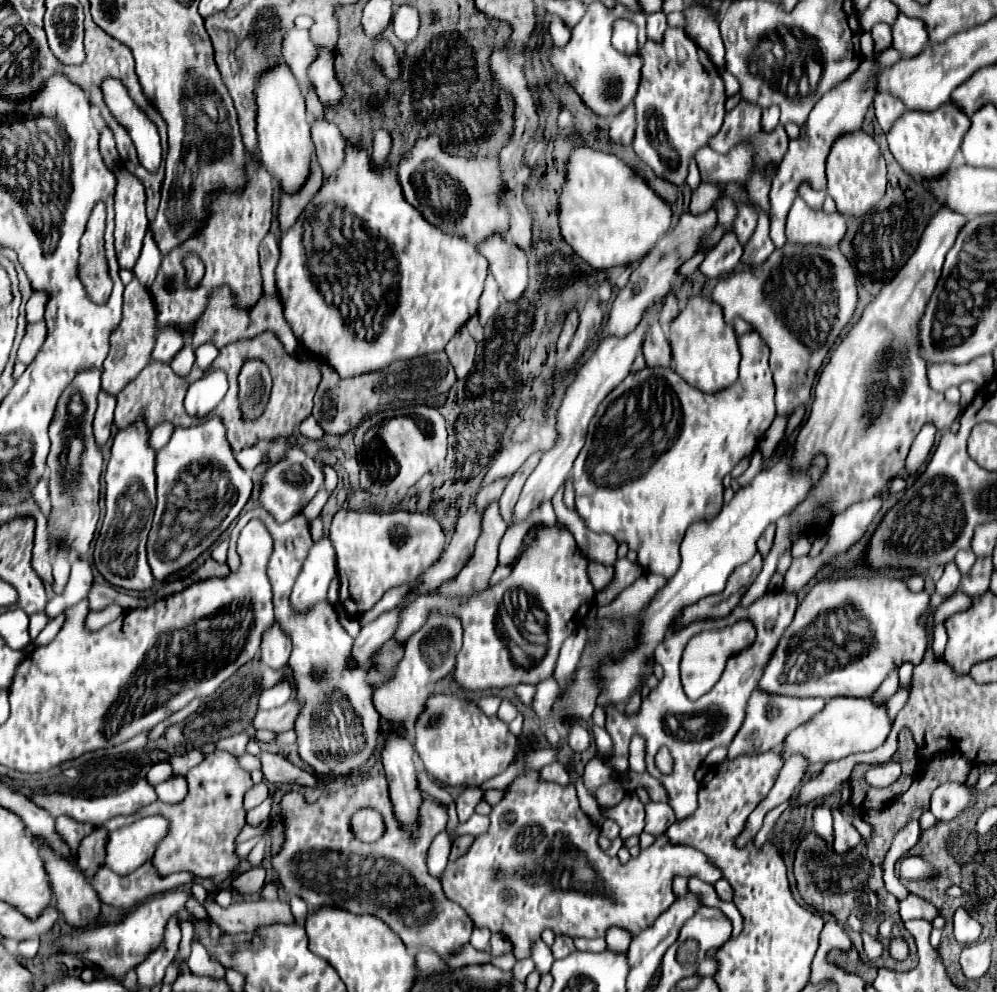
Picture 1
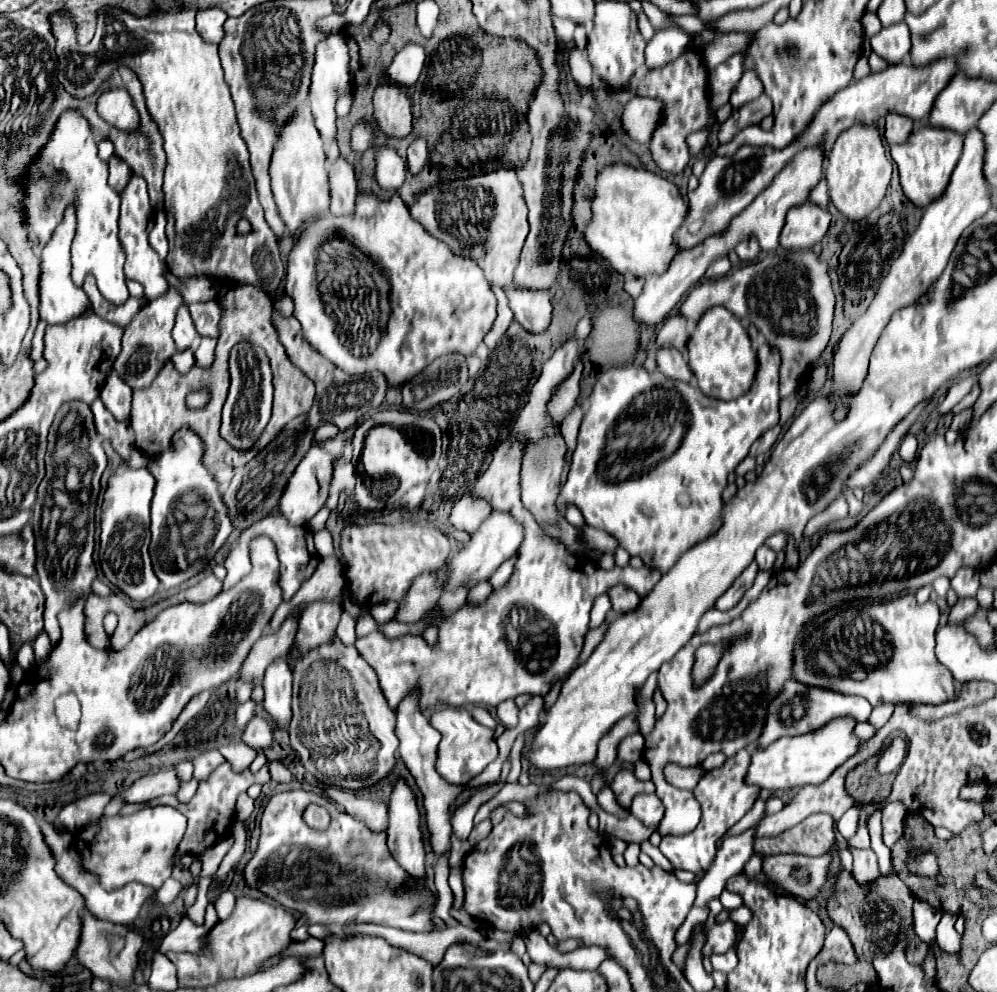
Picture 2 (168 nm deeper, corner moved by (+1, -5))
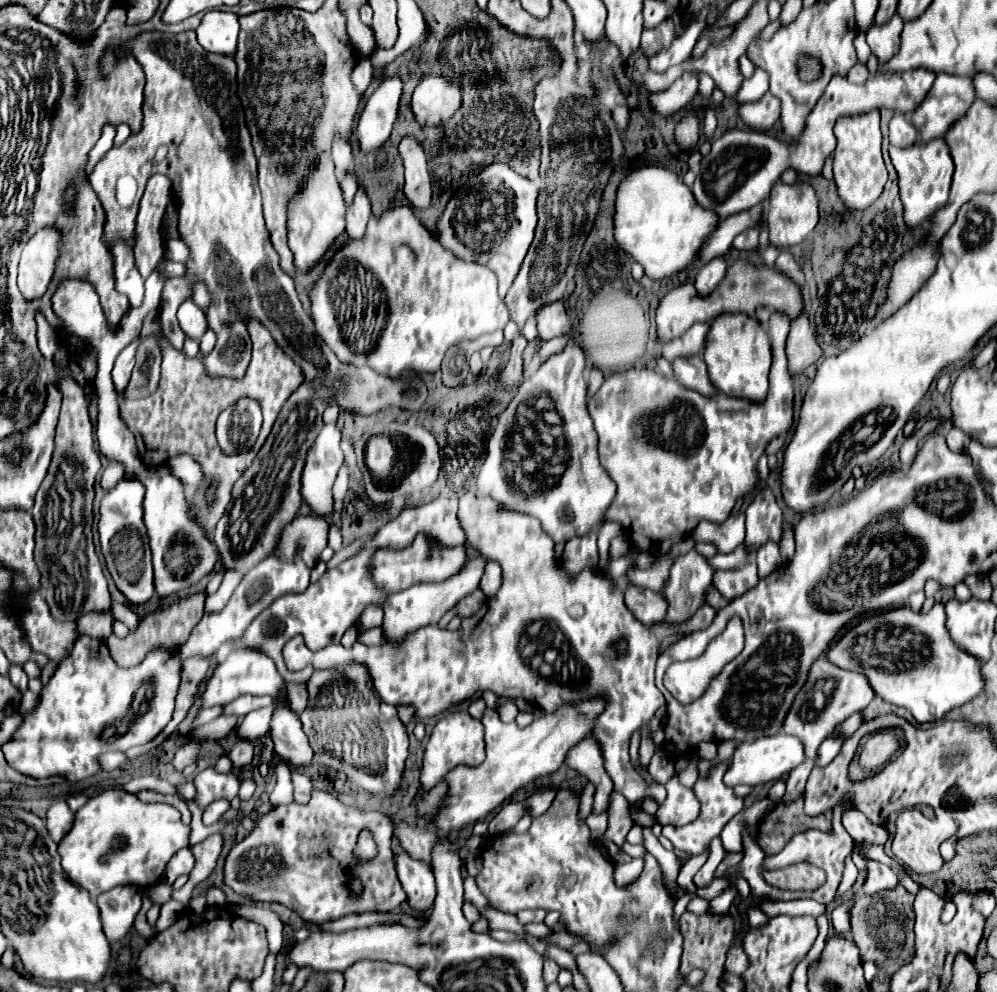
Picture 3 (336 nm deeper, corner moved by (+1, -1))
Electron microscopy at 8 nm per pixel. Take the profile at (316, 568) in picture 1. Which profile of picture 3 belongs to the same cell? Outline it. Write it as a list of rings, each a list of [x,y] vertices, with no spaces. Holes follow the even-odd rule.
[[[256,649],[250,651],[234,651],[228,655],[226,661],[218,663],[218,669],[206,679],[206,687],[202,693],[202,707],[214,707],[214,705],[224,705],[234,701],[240,695],[270,695],[276,697],[280,691],[284,691],[286,683],[276,671],[276,665],[272,659],[262,655]]]

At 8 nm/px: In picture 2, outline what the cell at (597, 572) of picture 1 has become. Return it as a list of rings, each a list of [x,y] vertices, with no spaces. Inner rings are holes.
[[[614,585],[614,587],[610,587],[608,589],[608,597],[610,597],[612,609],[616,613],[628,613],[628,611],[636,609],[636,605],[640,603],[640,595],[636,595],[626,585]]]

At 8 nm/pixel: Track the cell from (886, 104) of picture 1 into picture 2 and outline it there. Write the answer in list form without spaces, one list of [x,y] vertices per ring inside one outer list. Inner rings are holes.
[[[888,113],[886,115],[886,141],[888,143],[904,143],[908,139],[908,135],[914,129],[914,121],[904,117],[904,115],[896,115],[896,113]]]

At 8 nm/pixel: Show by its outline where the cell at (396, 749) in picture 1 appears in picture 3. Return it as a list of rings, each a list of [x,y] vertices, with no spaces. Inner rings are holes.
[[[400,853],[396,859],[396,871],[402,889],[408,895],[408,905],[418,915],[430,913],[436,899],[436,883],[428,863],[412,859],[408,853]]]

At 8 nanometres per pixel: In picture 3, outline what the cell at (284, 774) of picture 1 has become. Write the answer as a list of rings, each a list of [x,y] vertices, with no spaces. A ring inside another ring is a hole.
[[[404,821],[394,823],[394,831],[396,831],[396,835],[398,835],[398,839],[400,839],[400,843],[408,855],[412,855],[414,859],[430,863],[432,847],[440,841],[438,835],[434,835],[434,831],[410,827]]]

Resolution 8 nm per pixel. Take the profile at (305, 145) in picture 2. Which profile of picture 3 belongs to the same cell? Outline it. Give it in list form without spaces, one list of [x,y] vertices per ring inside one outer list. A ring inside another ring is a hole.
[[[324,155],[314,167],[304,191],[290,203],[288,211],[288,245],[294,253],[294,263],[302,273],[310,273],[324,257],[332,255],[338,249],[342,239],[346,239],[344,215],[346,203],[334,173],[334,163],[328,155]]]

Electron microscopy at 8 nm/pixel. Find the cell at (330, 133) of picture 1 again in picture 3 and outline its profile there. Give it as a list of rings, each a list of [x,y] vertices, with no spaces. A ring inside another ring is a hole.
[[[360,189],[354,197],[354,203],[350,205],[348,213],[346,213],[346,229],[348,229],[348,237],[350,239],[362,239],[368,219],[372,217],[370,211],[370,201],[364,193],[364,189]]]

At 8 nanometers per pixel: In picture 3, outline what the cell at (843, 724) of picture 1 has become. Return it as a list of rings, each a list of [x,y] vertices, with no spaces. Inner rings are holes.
[[[778,733],[774,737],[760,737],[754,741],[744,741],[738,743],[728,771],[724,775],[724,783],[728,787],[736,787],[736,785],[760,785],[760,783],[768,783],[768,781],[776,781],[780,779],[782,773],[792,771],[796,765],[800,765],[804,761],[804,747],[798,739],[794,739],[792,735],[786,733]]]

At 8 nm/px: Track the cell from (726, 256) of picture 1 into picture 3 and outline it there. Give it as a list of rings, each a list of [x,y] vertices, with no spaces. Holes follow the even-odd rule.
[[[716,257],[710,263],[706,263],[696,275],[698,295],[708,295],[708,291],[712,291],[720,283],[720,279],[724,279],[724,271],[726,271],[726,261],[722,257]]]

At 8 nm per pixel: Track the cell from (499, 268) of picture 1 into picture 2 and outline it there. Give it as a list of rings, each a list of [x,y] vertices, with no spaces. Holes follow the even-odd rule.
[[[516,285],[504,287],[504,293],[510,301],[510,309],[514,319],[530,333],[540,333],[550,323],[550,293],[548,291],[532,291]]]

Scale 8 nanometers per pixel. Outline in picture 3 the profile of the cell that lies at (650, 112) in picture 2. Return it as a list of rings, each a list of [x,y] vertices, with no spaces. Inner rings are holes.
[[[698,71],[684,73],[668,89],[650,95],[652,107],[658,113],[662,113],[662,115],[676,113],[678,109],[682,109],[684,105],[688,105],[692,101],[692,97],[698,93],[698,79],[700,79],[700,73]]]

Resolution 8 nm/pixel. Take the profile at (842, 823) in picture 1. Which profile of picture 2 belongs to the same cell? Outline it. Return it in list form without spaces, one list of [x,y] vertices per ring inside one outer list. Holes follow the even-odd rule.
[[[848,845],[848,851],[854,857],[854,877],[858,883],[870,883],[880,877],[880,869],[878,869],[878,861],[876,861],[874,851],[856,849],[850,845]]]

